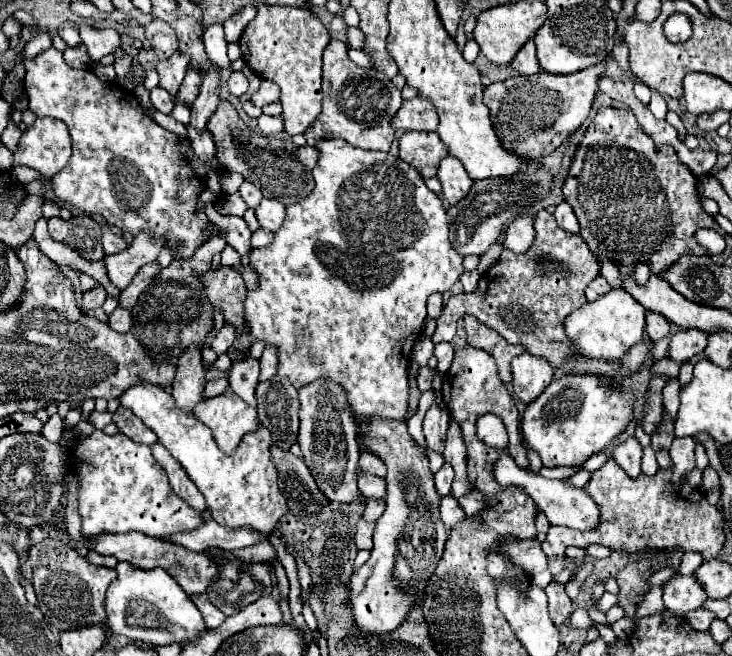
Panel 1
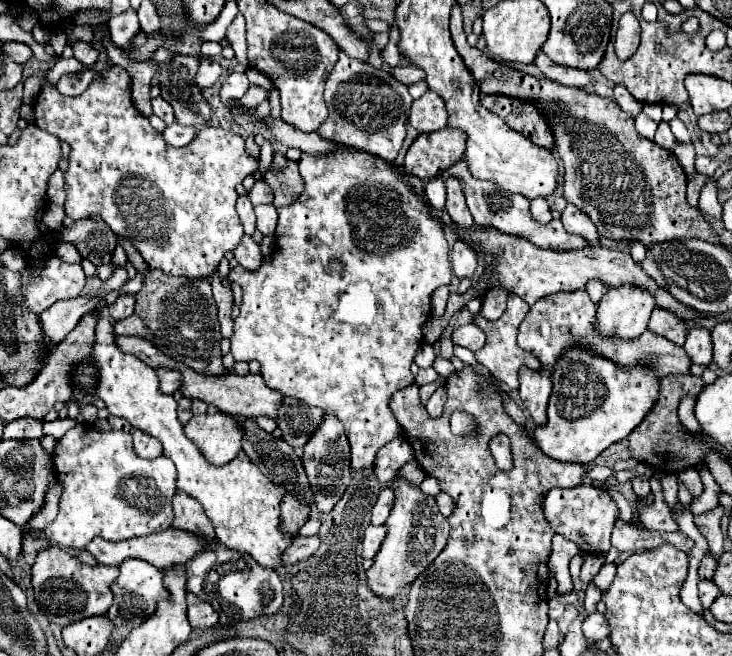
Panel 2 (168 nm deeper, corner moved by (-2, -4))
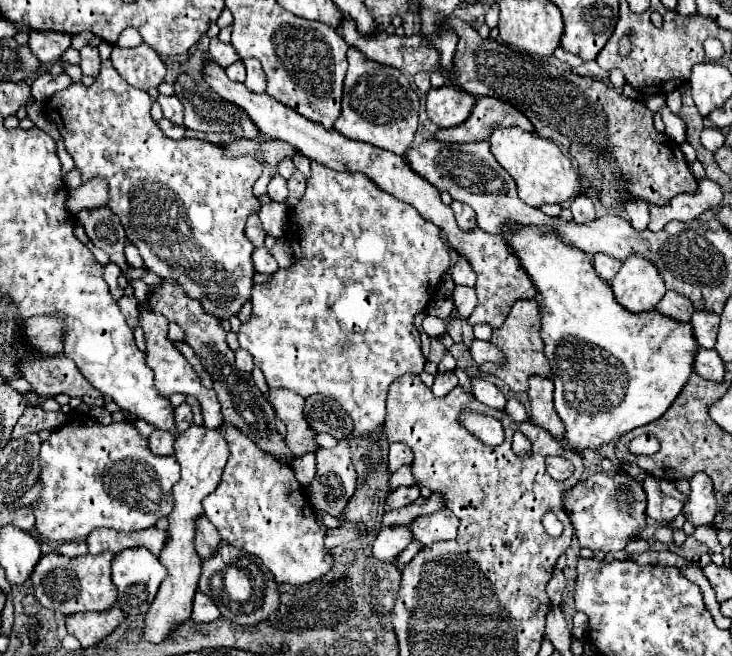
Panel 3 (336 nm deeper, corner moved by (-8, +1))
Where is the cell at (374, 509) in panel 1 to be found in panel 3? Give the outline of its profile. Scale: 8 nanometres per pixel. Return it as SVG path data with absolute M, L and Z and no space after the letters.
M410 485L410 487L400 487L396 491L390 491L390 495L386 497L386 509L400 509L410 505L412 501L416 501L420 497L420 487Z

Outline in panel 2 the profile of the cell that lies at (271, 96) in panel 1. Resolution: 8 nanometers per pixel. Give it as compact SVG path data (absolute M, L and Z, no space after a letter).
M250 84L246 96L242 96L240 104L242 104L242 108L246 108L246 110L254 110L254 108L256 108L260 102L264 102L266 98L268 98L268 92L266 92L264 88L260 88L260 86L256 86L256 84Z

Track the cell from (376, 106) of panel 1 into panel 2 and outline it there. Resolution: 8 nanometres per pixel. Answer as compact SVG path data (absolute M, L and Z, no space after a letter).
M340 52L340 58L326 80L324 100L330 110L326 122L318 128L318 136L330 142L362 148L370 154L376 154L392 162L402 148L406 138L406 120L412 106L412 96L408 86L400 84L382 68L350 58L346 52Z

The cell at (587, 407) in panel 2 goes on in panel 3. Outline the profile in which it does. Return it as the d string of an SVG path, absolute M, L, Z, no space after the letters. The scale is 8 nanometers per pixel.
M504 225L500 229L512 255L518 257L522 269L532 279L540 295L540 337L544 339L544 355L552 367L550 379L554 383L554 405L556 413L566 425L566 443L580 451L596 449L636 427L662 417L680 395L692 373L698 343L694 339L690 321L678 323L676 319L660 315L658 311L632 313L624 309L616 301L610 283L606 283L594 271L592 257L558 239L556 231L540 231L534 225Z

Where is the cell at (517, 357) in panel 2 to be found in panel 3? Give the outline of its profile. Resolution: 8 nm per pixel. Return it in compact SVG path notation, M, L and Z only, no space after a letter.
M522 299L516 301L508 319L504 321L504 327L494 329L490 341L500 347L508 359L506 365L494 365L494 363L484 363L480 365L480 373L484 375L496 375L498 379L502 379L514 393L522 393L528 391L528 377L538 375L538 377L548 377L550 375L550 367L548 367L548 359L544 359L544 343L540 339L540 311L538 311L538 303L534 299Z

